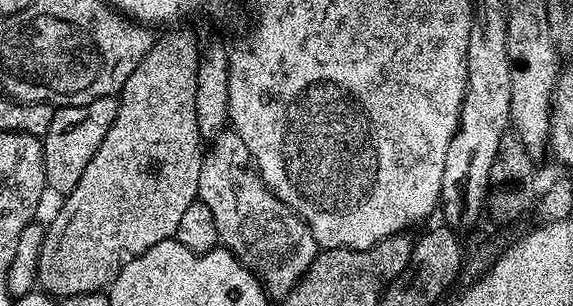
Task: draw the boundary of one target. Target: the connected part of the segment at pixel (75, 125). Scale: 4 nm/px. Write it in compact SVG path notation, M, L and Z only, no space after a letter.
M99 97L85 105L66 105L56 109L54 119L50 123L50 131L42 138L44 146L44 179L49 190L59 195L67 195L74 191L78 179L82 179L82 171L86 171L86 163L94 159L94 151L106 139L106 131L110 131L110 123L114 123L117 98Z

